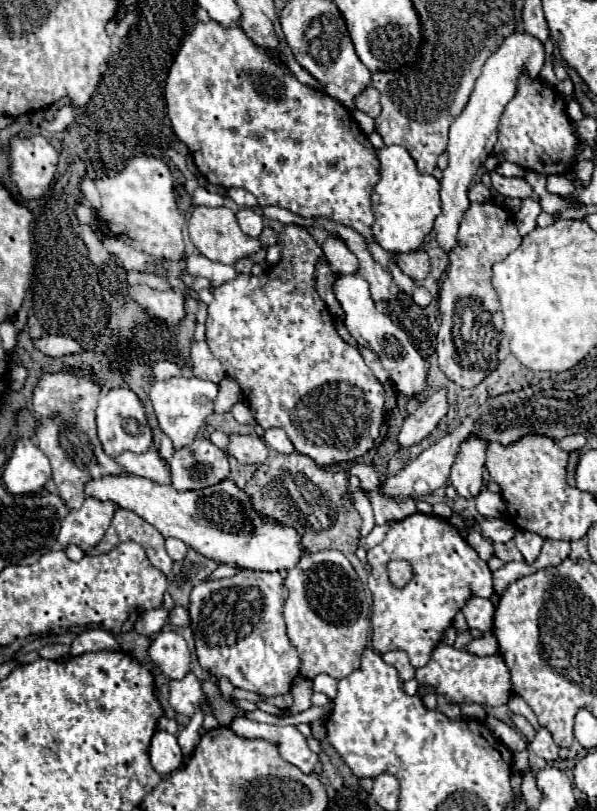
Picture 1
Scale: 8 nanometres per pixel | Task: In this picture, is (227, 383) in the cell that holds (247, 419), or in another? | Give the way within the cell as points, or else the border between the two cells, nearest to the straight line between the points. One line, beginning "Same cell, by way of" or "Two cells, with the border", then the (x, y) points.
Two cells, with the border (231, 412), (231, 409), (233, 408), (233, 405), (235, 405), (235, 403), (245, 400)

